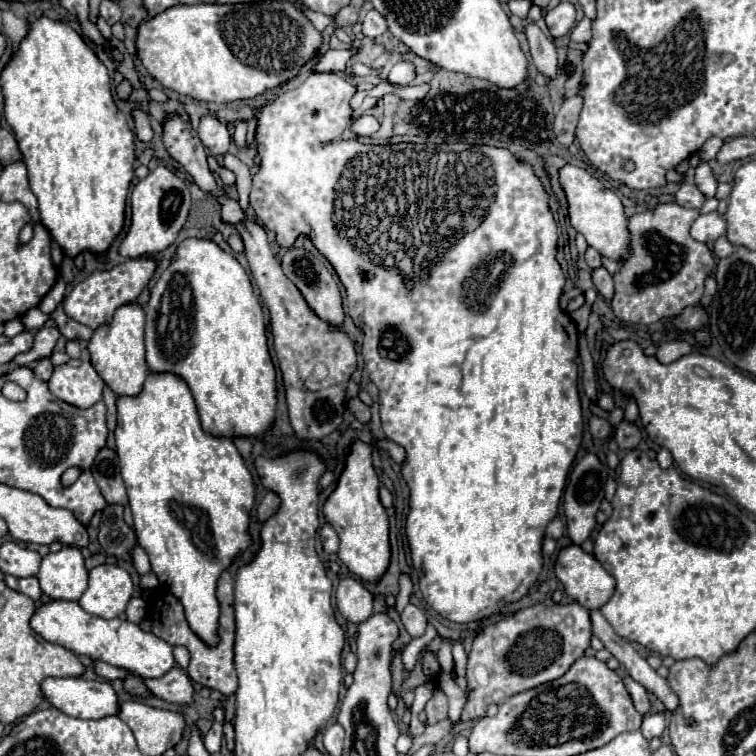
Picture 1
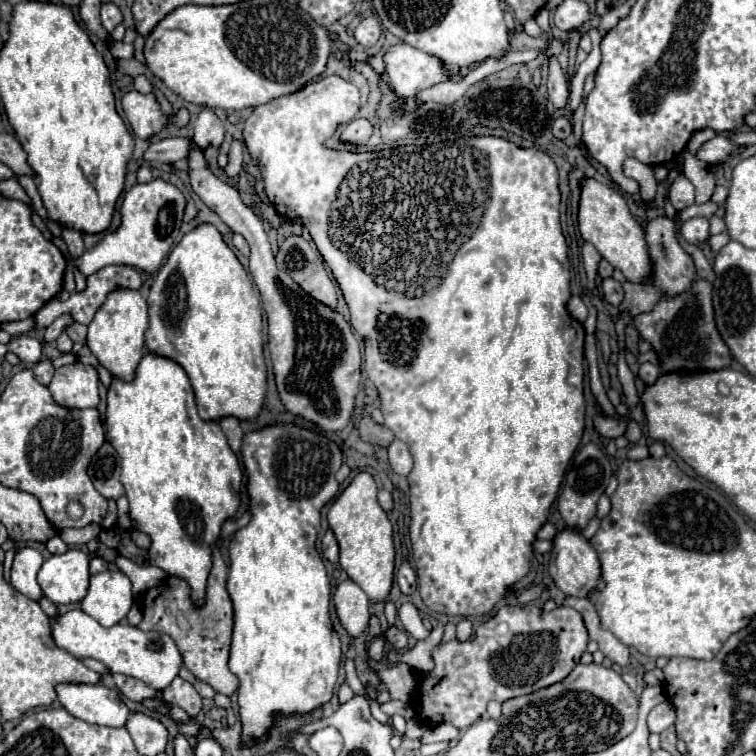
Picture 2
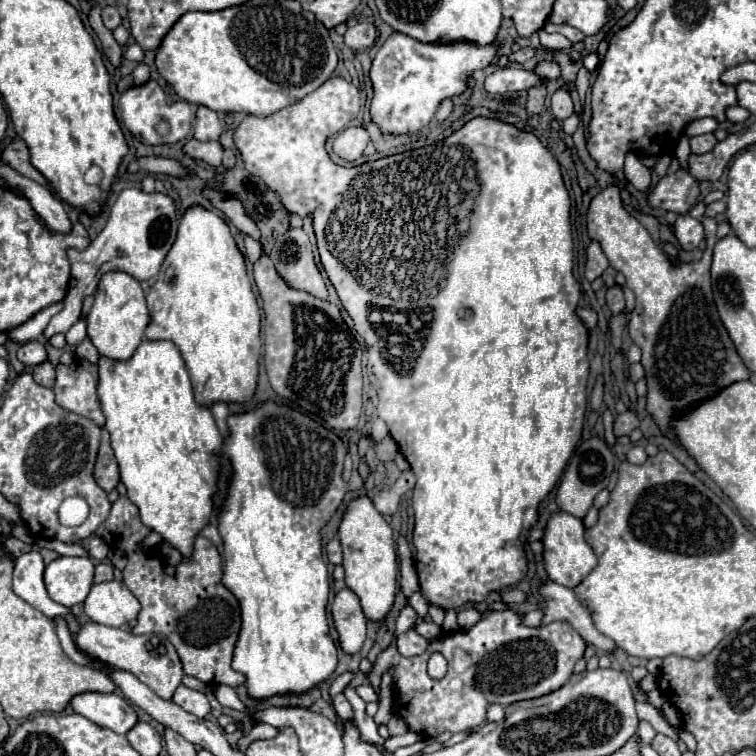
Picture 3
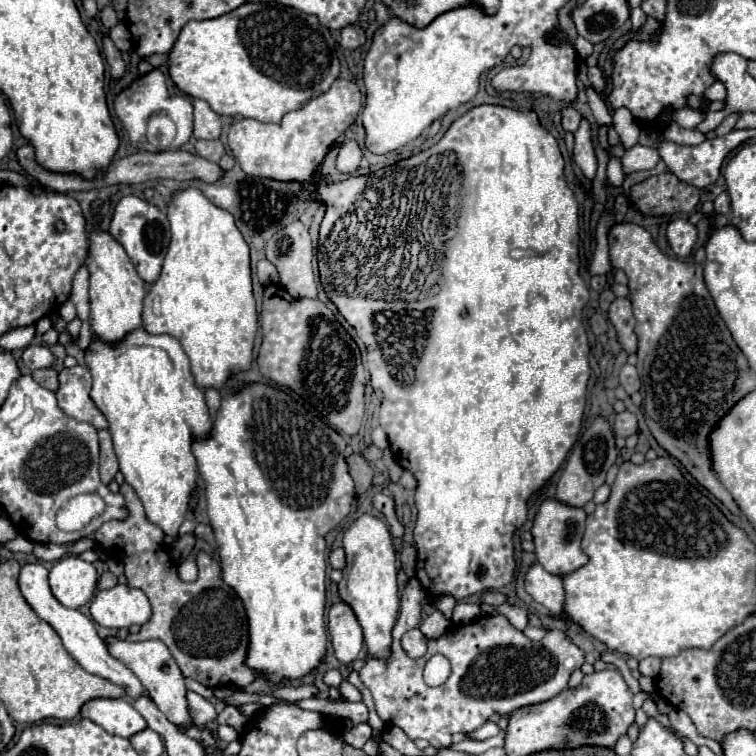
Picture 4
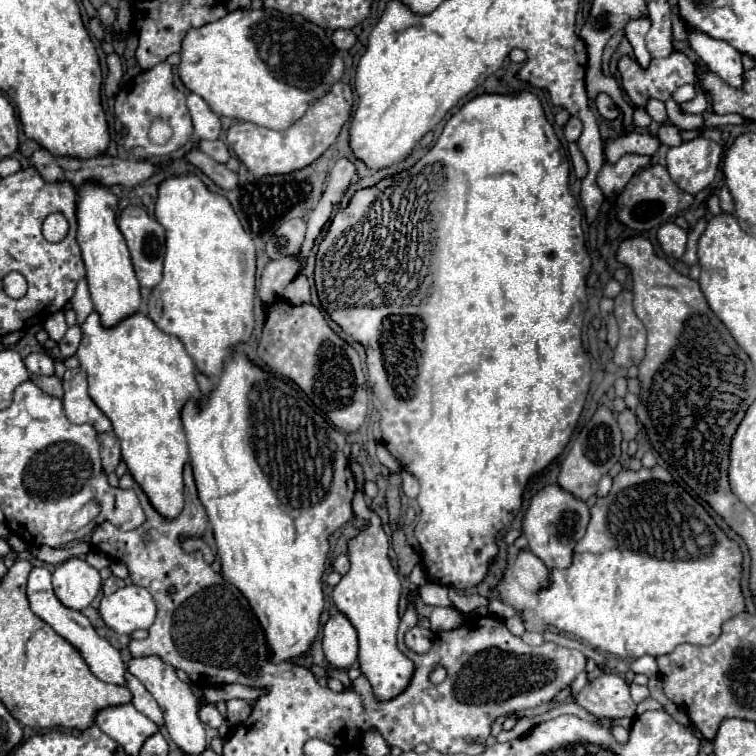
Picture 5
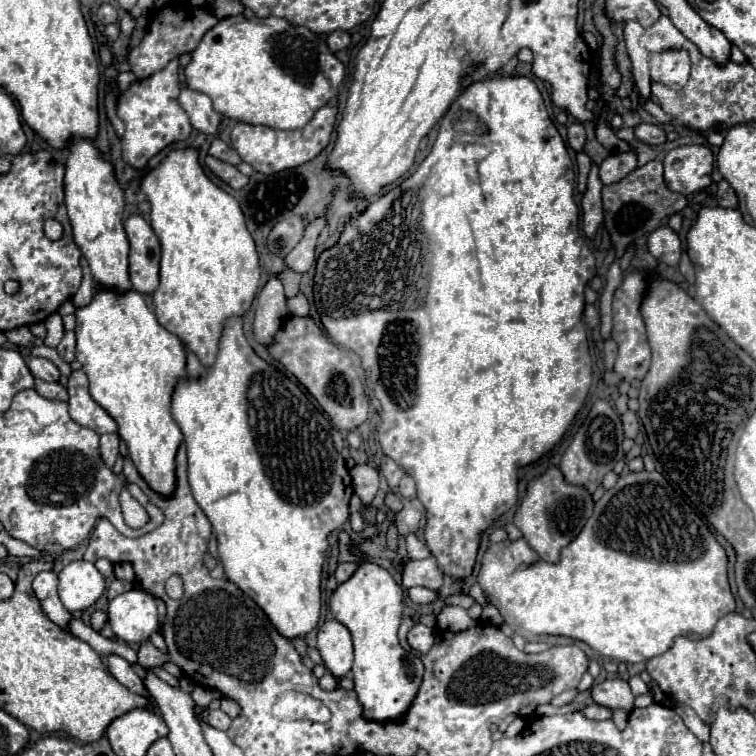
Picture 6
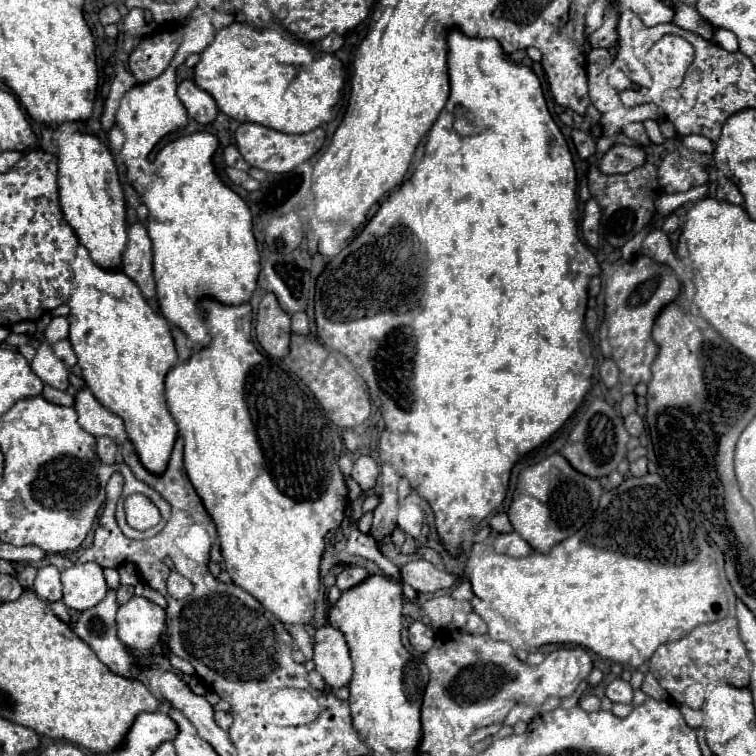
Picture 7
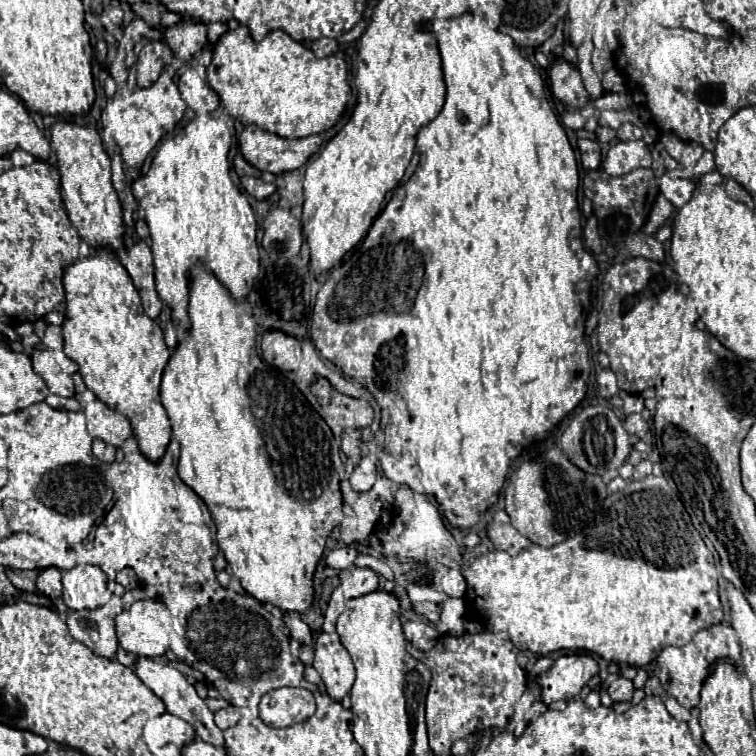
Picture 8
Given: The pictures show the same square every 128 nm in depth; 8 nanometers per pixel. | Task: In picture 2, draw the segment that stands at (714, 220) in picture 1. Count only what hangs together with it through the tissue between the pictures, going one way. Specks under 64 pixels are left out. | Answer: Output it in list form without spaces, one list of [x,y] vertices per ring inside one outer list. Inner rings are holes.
[[[692,218],[682,224],[680,232],[686,242],[698,246],[710,238],[710,222],[708,222],[708,218]]]

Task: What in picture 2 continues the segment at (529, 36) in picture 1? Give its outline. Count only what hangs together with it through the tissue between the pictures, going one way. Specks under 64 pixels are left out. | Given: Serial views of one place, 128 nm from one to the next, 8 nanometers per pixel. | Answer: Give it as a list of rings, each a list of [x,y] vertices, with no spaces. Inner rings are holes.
[[[556,56],[548,58],[548,94],[556,108],[562,108],[566,104],[566,98],[568,98],[566,78]]]

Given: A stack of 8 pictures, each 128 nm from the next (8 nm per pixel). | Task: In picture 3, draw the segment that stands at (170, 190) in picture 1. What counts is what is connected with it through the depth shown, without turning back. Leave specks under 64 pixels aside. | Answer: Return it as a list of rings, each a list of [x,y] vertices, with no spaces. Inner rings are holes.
[[[126,188],[120,192],[116,204],[112,206],[108,224],[104,230],[96,236],[94,242],[86,250],[68,248],[68,260],[72,266],[72,278],[76,280],[76,286],[72,286],[64,298],[64,310],[58,312],[50,324],[44,330],[46,338],[52,338],[54,334],[64,334],[68,328],[78,322],[82,312],[82,300],[88,294],[96,292],[96,286],[104,272],[122,270],[134,276],[136,280],[150,280],[158,274],[170,246],[176,240],[178,230],[178,214],[176,214],[176,202],[162,192],[144,192],[138,188]]]

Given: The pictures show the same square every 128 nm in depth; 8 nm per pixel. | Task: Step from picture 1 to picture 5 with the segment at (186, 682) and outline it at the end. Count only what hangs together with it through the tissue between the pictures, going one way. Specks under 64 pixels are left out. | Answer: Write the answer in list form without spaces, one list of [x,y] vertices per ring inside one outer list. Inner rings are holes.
[[[200,702],[198,718],[200,718],[204,724],[212,726],[212,728],[220,728],[220,726],[226,722],[226,720],[220,716],[220,712],[216,710],[216,706],[214,706],[214,704],[208,704],[208,702]]]

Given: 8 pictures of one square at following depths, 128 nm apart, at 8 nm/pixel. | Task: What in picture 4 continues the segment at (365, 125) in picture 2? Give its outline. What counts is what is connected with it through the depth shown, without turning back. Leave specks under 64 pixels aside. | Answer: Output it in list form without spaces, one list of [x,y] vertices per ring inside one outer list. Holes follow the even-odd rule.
[[[348,140],[340,146],[338,158],[336,158],[336,168],[344,174],[352,174],[360,166],[360,160],[362,160],[362,150],[360,150],[358,142]]]

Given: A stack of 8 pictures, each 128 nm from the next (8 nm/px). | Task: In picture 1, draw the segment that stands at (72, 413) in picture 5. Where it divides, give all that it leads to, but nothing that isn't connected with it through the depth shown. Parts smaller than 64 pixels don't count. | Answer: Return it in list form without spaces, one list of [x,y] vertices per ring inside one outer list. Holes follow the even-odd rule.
[[[68,360],[54,368],[48,388],[56,398],[76,408],[90,408],[102,400],[104,382],[90,362]]]

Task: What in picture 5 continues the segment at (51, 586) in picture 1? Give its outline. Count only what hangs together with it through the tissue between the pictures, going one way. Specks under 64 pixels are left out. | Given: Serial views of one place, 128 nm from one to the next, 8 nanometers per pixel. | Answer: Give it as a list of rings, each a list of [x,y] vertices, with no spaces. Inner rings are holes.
[[[70,558],[56,566],[52,574],[52,586],[64,606],[72,610],[84,610],[96,598],[102,578],[96,568],[86,564],[86,560]]]

